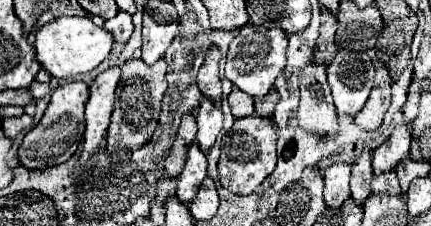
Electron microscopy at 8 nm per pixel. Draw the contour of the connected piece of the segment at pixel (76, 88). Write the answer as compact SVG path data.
M76 80L66 82L58 86L50 98L50 104L40 120L38 126L34 126L22 140L18 148L18 162L20 166L28 170L44 170L48 166L64 164L82 142L82 130L84 130L84 104L88 100L88 84Z

